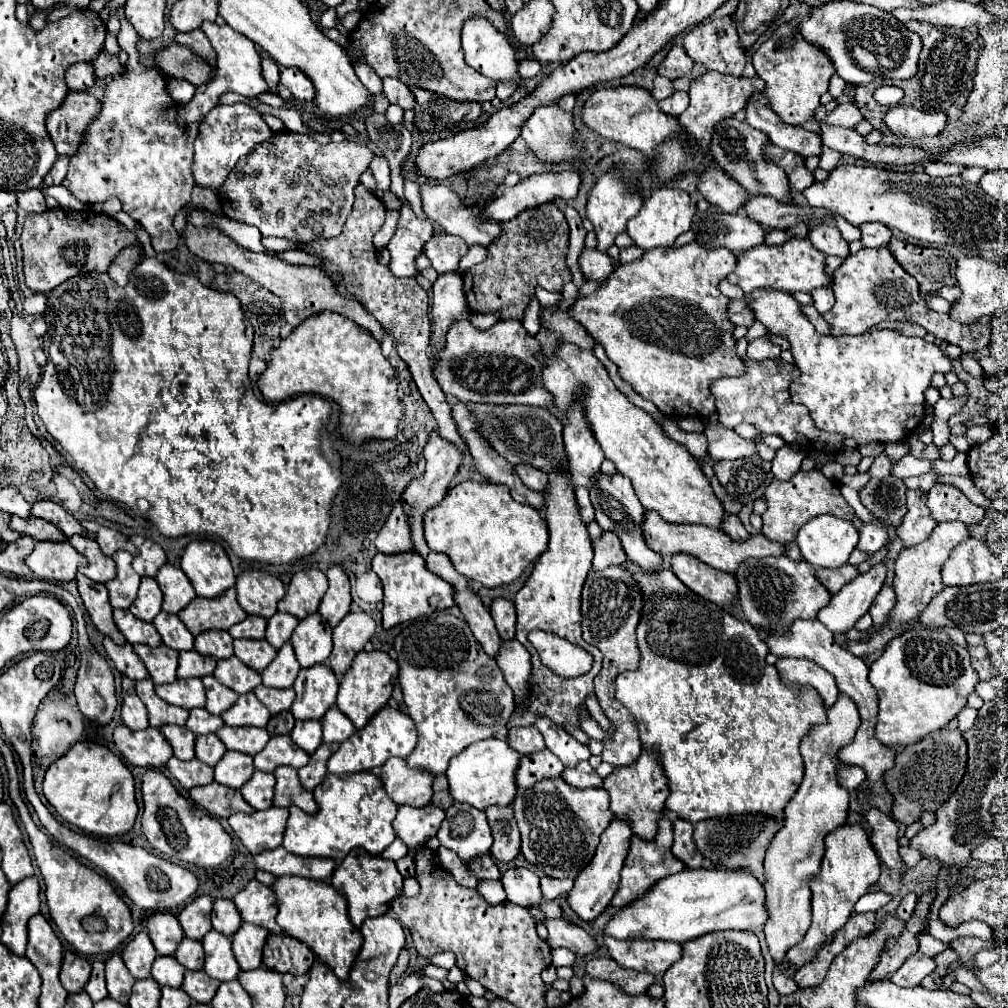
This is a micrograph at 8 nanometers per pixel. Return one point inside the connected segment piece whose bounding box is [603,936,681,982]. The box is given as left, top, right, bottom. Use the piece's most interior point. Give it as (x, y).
(654, 958)

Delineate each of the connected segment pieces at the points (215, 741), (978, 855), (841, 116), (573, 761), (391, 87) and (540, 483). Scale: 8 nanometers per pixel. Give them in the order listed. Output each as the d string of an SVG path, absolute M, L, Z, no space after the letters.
M207 734L207 736L197 736L197 744L195 744L195 756L197 760L215 766L223 754L227 752L227 748L223 746L223 742L215 736L215 734Z
M991 838L991 840L985 840L985 842L981 842L979 846L975 846L973 850L971 850L971 854L973 854L973 858L975 860L979 860L979 862L997 862L997 860L1001 860L1003 858L1003 842L999 840L999 838Z
M853 102L839 104L833 112L827 112L823 118L823 122L827 122L827 124L843 126L843 128L853 128L861 120L863 120L863 114L857 110L857 106Z
M539 718L539 722L535 726L537 726L537 730L541 730L547 748L565 764L565 768L575 768L579 762L591 758L589 748L579 744L571 734L567 734L555 722L551 722L547 718Z
M385 78L383 80L383 94L389 98L391 104L401 106L403 110L407 108L415 108L415 96L411 94L411 90L397 78Z
M521 464L521 466L517 466L517 474L519 474L519 478L523 480L523 484L525 484L527 488L537 490L537 492L547 490L549 476L547 476L543 470L537 470L537 468L529 466L529 464Z

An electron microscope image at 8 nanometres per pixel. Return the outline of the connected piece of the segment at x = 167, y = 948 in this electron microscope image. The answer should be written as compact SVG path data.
M155 912L147 920L147 932L149 938L161 956L175 954L179 942L183 940L183 928L179 926L179 920L169 912Z

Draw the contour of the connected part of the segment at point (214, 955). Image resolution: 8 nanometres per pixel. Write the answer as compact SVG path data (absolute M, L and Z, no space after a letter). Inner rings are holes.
M211 930L201 942L205 948L205 972L221 982L235 980L241 968L231 952L231 938L219 934L217 930Z

